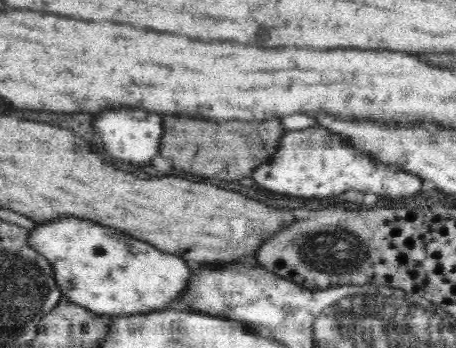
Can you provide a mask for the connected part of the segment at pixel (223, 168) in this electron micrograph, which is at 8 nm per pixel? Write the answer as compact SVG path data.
M164 115L164 137L160 143L160 155L170 159L178 171L194 171L194 175L210 175L210 179L238 179L238 175L250 175L258 163L269 161L270 155L278 151L278 143L284 135L282 123L272 121L248 121L230 119L230 123L216 123L204 119L188 119Z

